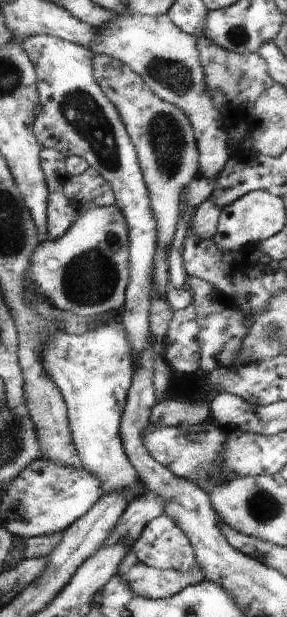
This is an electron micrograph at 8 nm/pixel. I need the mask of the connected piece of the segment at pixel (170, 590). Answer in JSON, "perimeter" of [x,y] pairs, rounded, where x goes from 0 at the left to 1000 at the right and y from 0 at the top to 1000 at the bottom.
{"perimeter":[[[460,888],[411,916],[408,932],[429,935],[474,963],[519,971],[575,971],[620,964],[648,951],[679,948],[714,937],[707,924],[690,917],[631,929],[606,922],[547,922],[502,914]]]}

